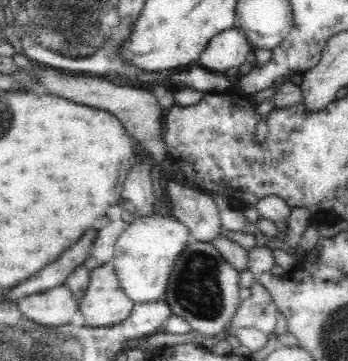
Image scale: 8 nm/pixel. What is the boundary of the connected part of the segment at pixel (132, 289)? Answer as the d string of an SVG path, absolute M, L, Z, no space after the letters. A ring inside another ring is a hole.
M154 210L152 214L138 217L125 225L116 241L111 263L120 281L120 287L134 304L164 298L168 276L182 250L188 246L191 238L189 235L188 227L171 212L164 216Z

